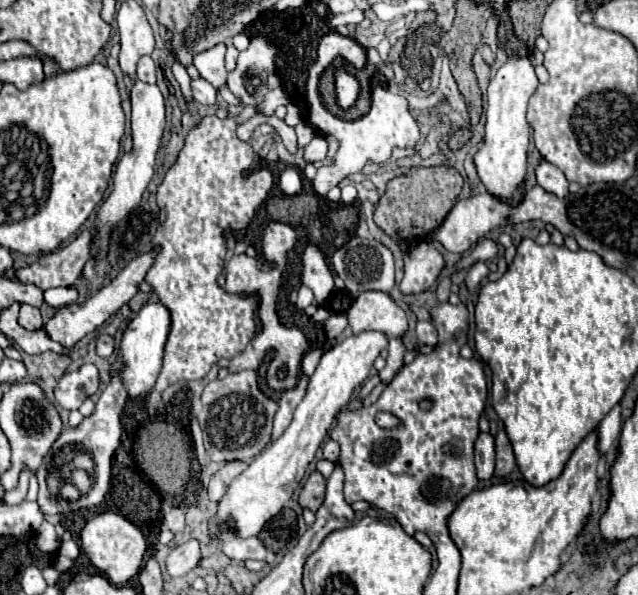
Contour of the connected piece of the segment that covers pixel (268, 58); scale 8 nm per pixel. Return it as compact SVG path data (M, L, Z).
M252 37L250 47L242 51L238 57L238 67L232 73L228 73L228 89L242 101L242 105L254 105L260 111L262 105L266 105L268 109L266 117L270 117L274 109L284 101L280 101L280 97L276 95L258 95L258 93L250 95L246 91L246 79L254 75L264 77L266 67L274 67L276 51L278 49L266 37Z

